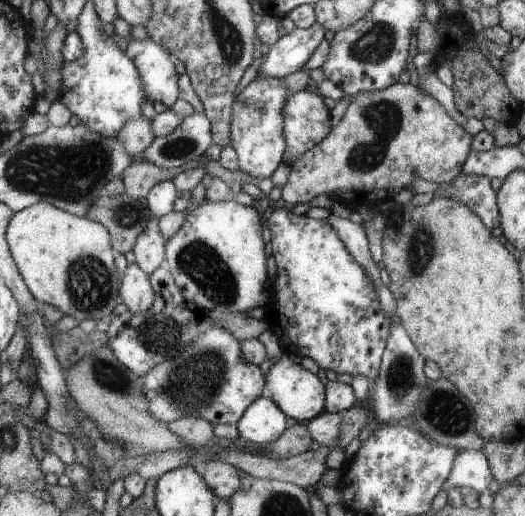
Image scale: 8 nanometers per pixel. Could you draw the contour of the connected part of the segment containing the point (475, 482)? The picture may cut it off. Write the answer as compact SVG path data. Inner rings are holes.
M460 450L451 473L443 482L442 489L468 487L480 493L491 481L492 473L481 450Z

